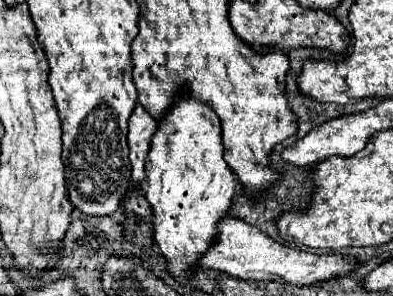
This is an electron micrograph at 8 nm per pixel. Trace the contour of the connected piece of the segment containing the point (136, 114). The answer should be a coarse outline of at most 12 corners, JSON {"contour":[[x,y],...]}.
{"contour":[[135,105],[127,135],[133,185],[145,179],[145,165],[151,135],[157,123]]}

